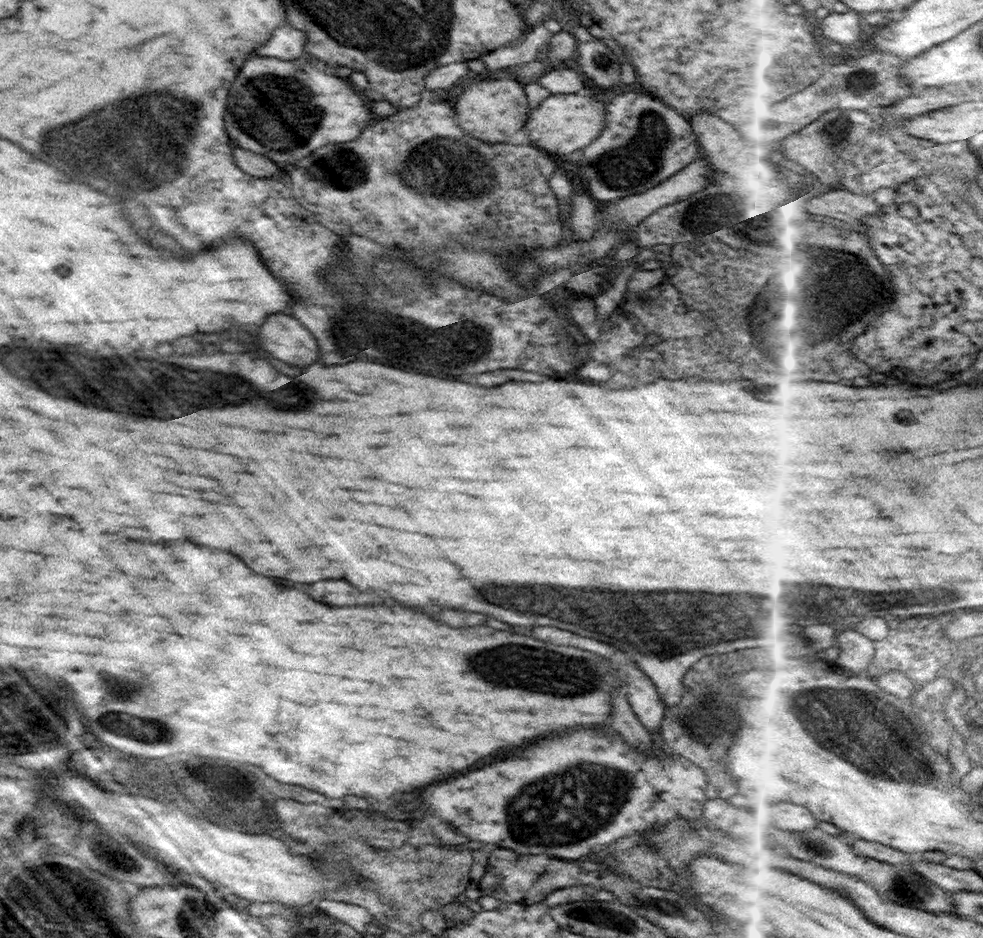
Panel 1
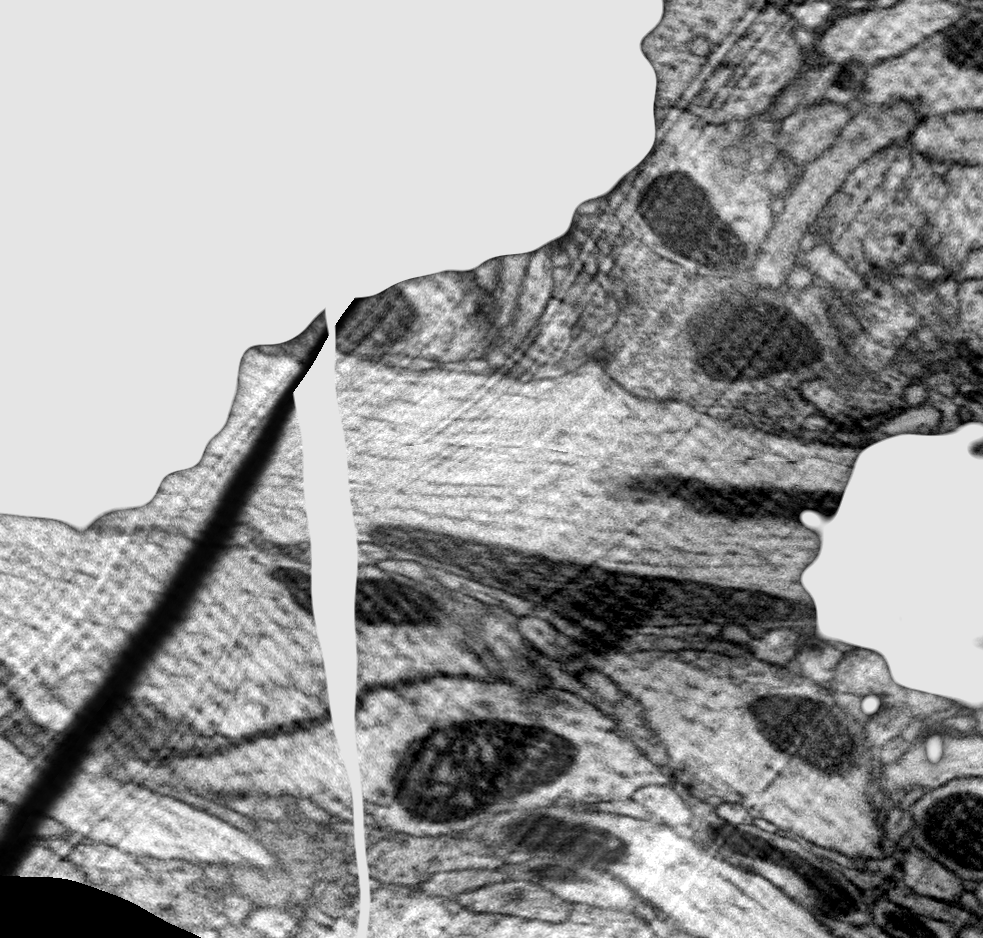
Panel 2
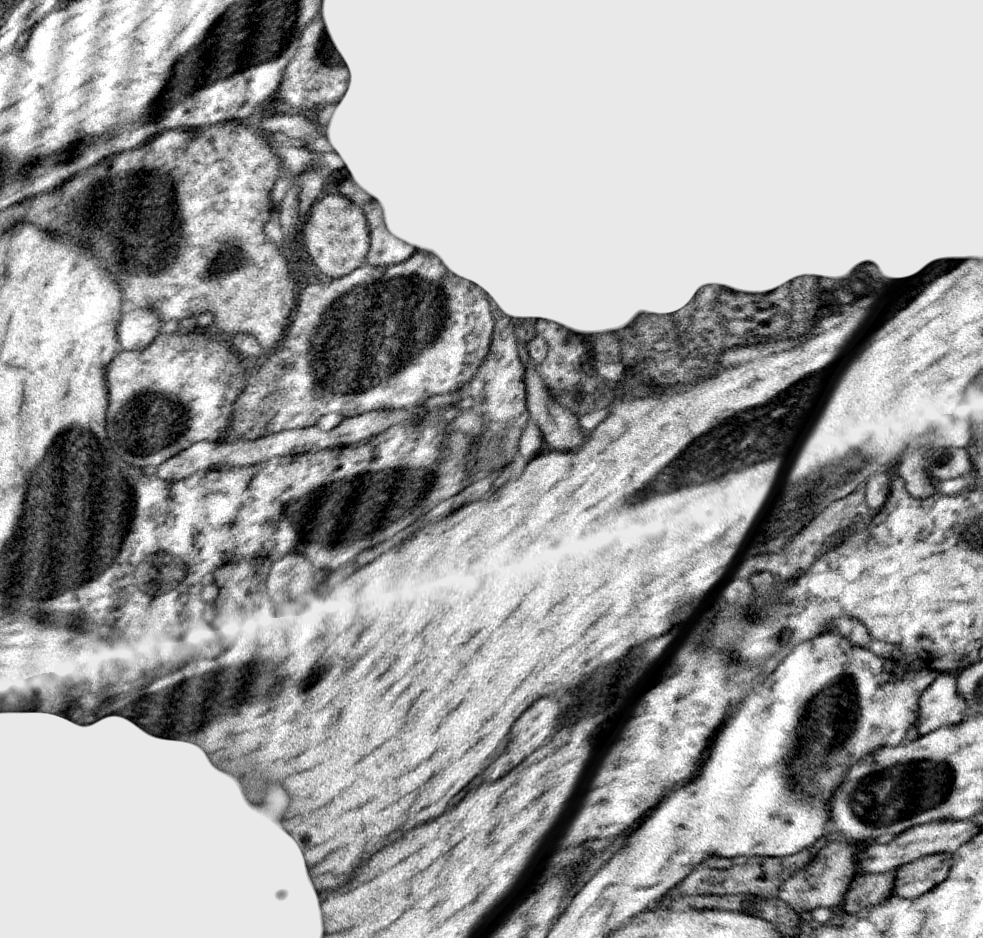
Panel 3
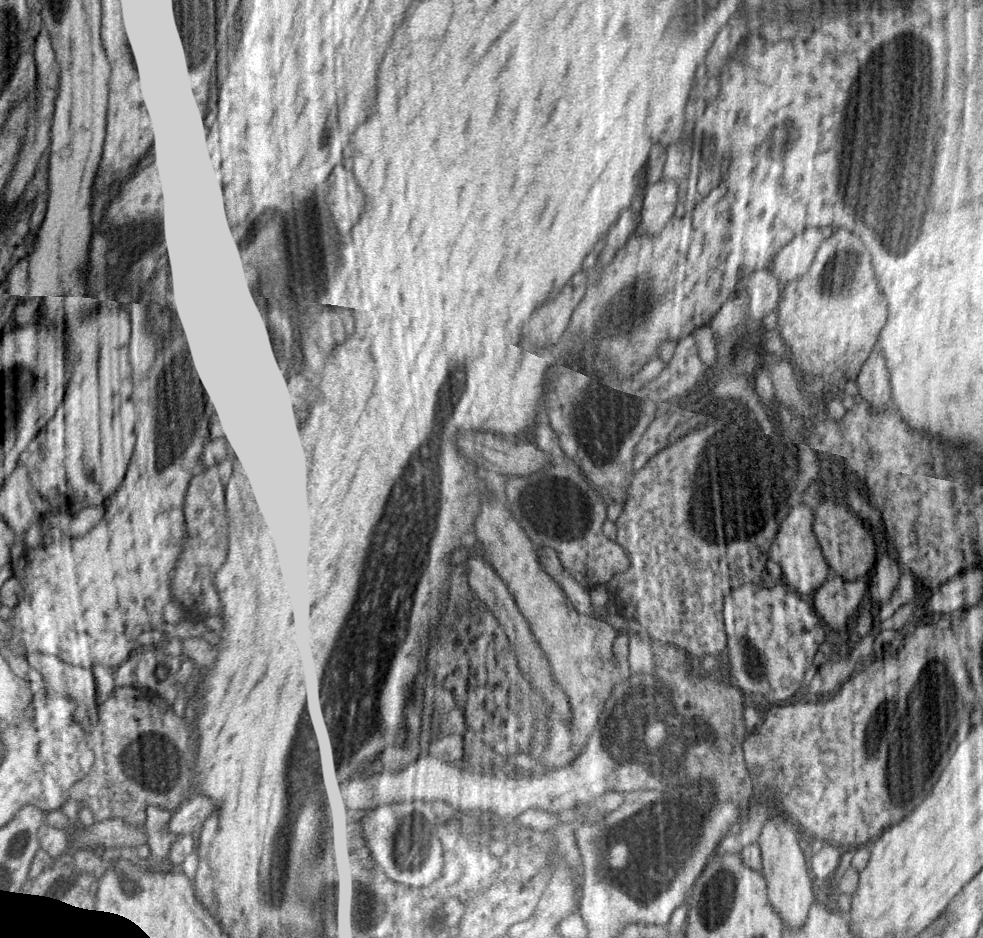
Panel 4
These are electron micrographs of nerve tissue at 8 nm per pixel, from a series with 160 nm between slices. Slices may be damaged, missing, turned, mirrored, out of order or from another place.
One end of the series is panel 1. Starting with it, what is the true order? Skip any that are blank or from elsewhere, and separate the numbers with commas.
1, 2, 3, 4

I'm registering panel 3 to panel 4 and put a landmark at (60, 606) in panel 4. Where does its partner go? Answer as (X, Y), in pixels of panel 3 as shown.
(956, 593)

